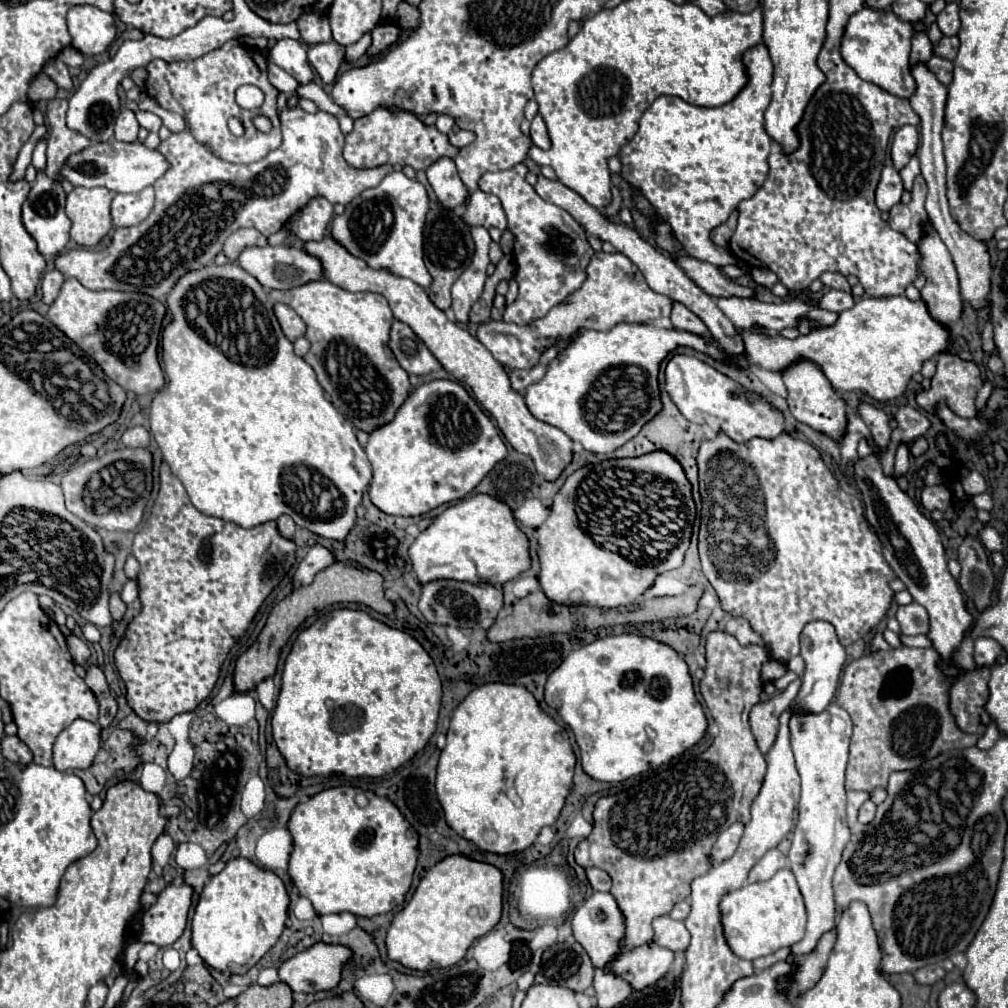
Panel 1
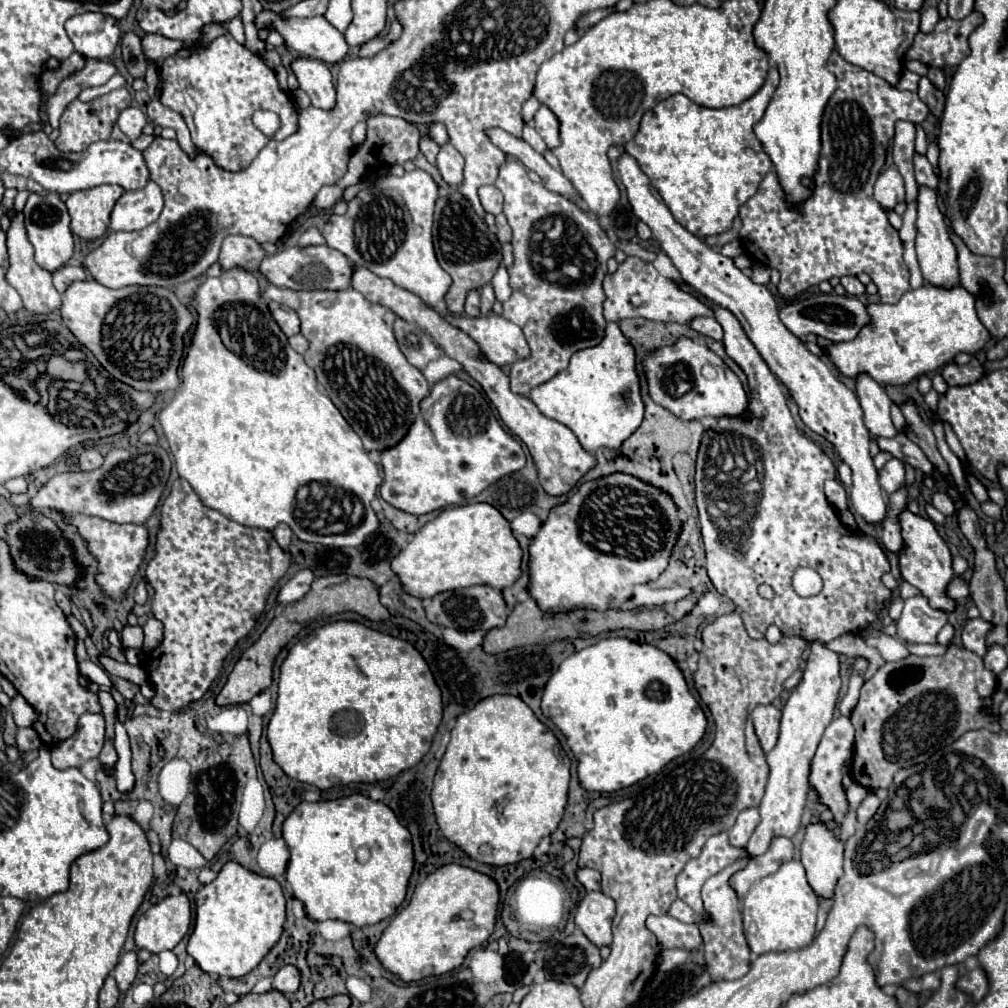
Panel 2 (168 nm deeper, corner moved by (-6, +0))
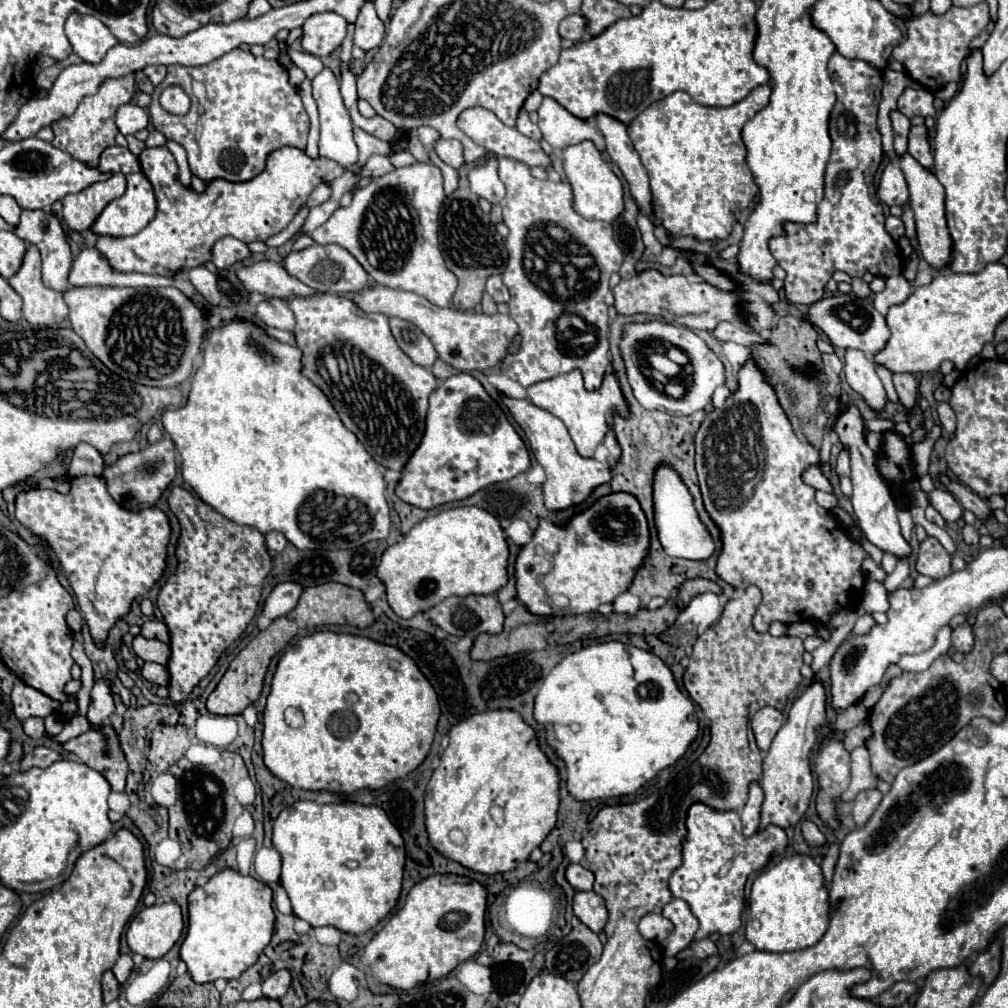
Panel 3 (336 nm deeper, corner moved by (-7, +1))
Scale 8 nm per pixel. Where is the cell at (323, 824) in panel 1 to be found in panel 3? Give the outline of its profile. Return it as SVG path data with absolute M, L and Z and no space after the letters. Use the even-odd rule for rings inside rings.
M301 800L283 809L273 823L273 845L281 853L281 885L285 887L293 913L311 923L311 927L333 925L339 931L357 935L375 927L397 905L405 869L405 843L399 829L389 821L387 813L377 805L331 803L319 805ZM353 859L359 865L349 869L345 863Z

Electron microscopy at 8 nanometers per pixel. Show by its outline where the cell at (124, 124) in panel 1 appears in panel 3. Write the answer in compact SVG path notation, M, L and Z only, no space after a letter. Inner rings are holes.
M127 103L117 109L117 127L123 135L133 135L139 129L145 129L149 123L149 115L137 103Z

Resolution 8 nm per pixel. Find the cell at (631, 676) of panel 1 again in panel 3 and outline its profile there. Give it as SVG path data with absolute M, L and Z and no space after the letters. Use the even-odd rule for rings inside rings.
M619 641L597 643L567 655L543 681L535 697L535 721L549 727L549 745L567 767L567 789L579 801L635 793L659 771L673 765L697 737L695 705L681 693L671 669L657 655Z

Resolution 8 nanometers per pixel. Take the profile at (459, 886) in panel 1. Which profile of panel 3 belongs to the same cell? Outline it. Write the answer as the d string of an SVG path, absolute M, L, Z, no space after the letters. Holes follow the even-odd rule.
M431 875L419 881L407 895L405 905L365 947L361 967L367 983L413 989L425 981L449 975L461 961L473 957L485 935L487 889L461 875Z

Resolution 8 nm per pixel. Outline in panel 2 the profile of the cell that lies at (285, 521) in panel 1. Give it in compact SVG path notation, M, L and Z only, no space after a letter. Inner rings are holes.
M280 524L274 532L274 538L276 538L276 542L280 544L280 548L288 548L288 544L290 544L290 540L292 540L292 530L290 530L290 526L284 526L284 524Z

